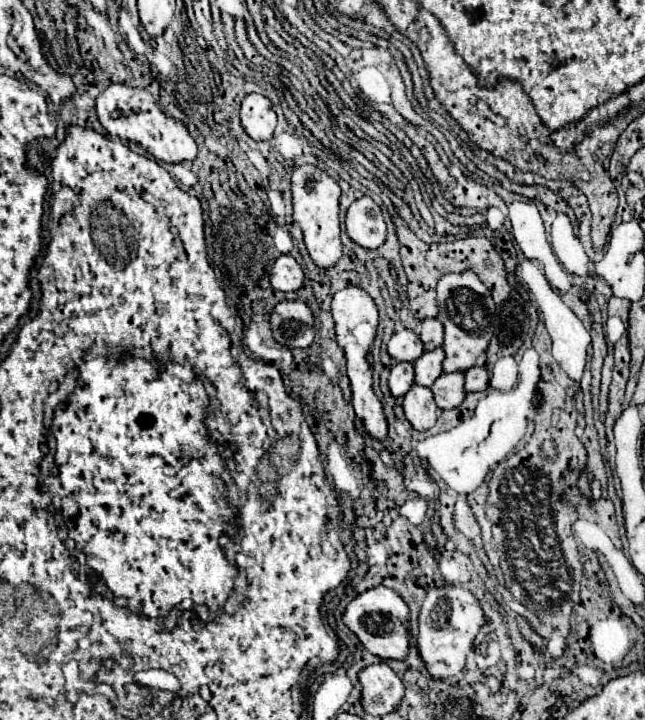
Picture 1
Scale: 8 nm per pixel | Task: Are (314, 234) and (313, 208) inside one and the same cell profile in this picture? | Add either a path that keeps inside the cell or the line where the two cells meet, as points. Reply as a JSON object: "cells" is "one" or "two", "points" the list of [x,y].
{"cells":"one","points":[[307,221]]}

